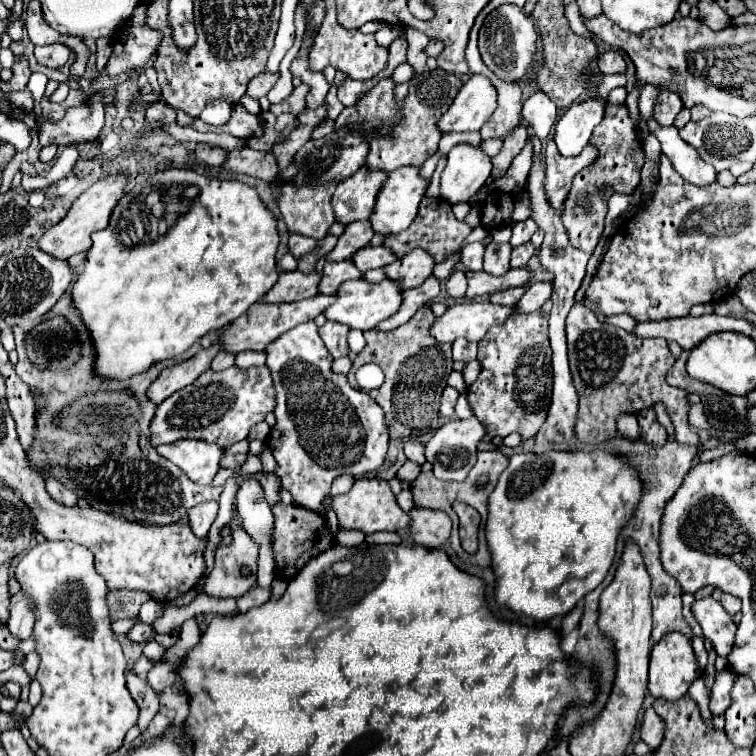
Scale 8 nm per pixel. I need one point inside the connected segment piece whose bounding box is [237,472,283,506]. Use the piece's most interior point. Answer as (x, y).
(271, 483)

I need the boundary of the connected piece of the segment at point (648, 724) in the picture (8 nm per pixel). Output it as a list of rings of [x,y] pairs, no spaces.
[[[645,710],[643,724],[641,724],[641,738],[649,744],[651,750],[659,748],[663,738],[663,720],[659,720],[655,710]]]

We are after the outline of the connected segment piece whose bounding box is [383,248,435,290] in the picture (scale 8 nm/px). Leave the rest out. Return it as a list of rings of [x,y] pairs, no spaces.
[[[421,248],[415,252],[409,252],[407,256],[395,260],[393,264],[389,264],[387,268],[383,268],[383,272],[387,274],[387,278],[399,282],[399,288],[415,288],[419,284],[423,284],[423,280],[427,276],[431,276],[433,272],[433,260],[431,256],[427,256],[427,252],[423,252]]]

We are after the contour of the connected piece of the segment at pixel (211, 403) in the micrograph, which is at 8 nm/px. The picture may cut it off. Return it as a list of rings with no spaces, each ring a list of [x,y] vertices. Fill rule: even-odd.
[[[231,366],[223,372],[203,372],[191,386],[181,388],[175,396],[157,406],[151,420],[151,444],[171,444],[181,438],[193,438],[213,442],[221,448],[231,446],[247,438],[249,430],[263,422],[269,412],[275,410],[275,386],[267,366],[239,368]]]

